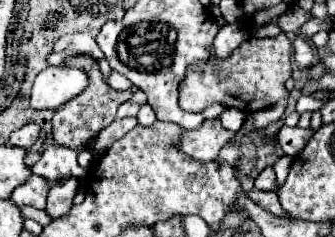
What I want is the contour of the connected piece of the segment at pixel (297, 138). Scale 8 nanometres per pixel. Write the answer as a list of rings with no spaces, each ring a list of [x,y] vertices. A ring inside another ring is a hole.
[[[283,125],[283,127],[277,131],[277,139],[279,139],[279,145],[281,145],[281,149],[285,151],[285,155],[295,157],[297,153],[301,153],[301,149],[305,147],[305,143],[311,139],[311,131]]]

